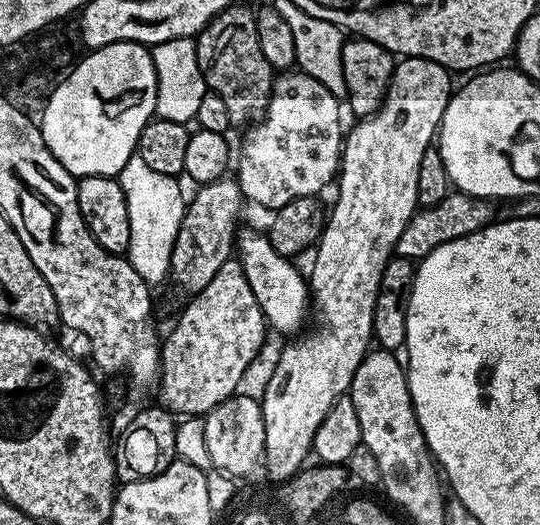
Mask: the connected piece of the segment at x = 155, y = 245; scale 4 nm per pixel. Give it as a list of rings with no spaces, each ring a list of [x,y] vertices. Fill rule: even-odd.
[[[139,156],[129,159],[125,167],[119,172],[118,178],[121,191],[125,191],[125,207],[129,209],[129,243],[125,254],[132,267],[145,279],[148,285],[158,286],[158,281],[166,282],[171,271],[171,252],[173,243],[177,239],[179,224],[183,218],[185,197],[179,194],[179,181],[169,175],[161,175],[161,171],[152,171],[145,167],[145,162]]]

